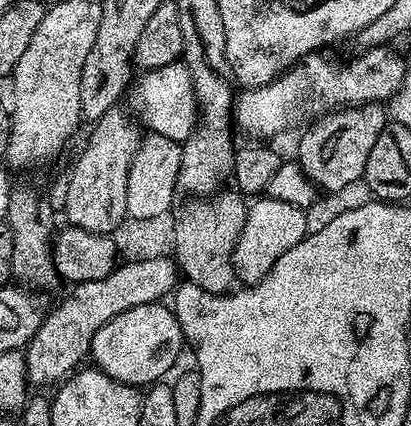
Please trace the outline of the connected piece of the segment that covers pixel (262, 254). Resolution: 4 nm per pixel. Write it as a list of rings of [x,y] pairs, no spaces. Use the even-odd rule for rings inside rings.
[[[263,196],[249,206],[244,219],[244,227],[238,236],[238,242],[234,248],[234,276],[243,286],[253,287],[272,271],[276,259],[284,255],[284,251],[292,251],[296,243],[305,239],[308,226],[306,226],[307,214],[303,210],[292,207],[292,203],[284,203],[280,199],[272,199]]]

